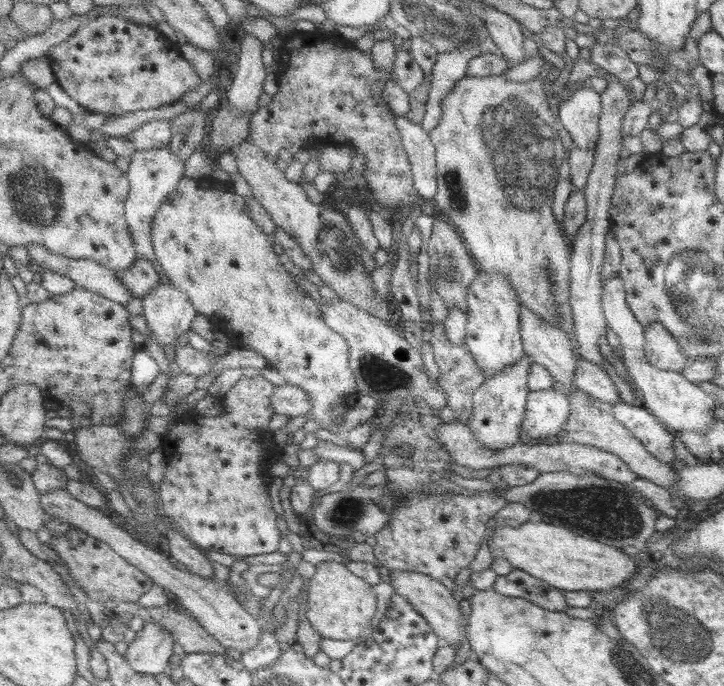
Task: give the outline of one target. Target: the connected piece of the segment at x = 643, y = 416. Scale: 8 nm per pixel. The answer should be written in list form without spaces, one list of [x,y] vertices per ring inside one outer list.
[[[621,401],[613,405],[611,414],[614,420],[634,435],[634,438],[646,448],[646,452],[650,452],[656,460],[664,464],[675,464],[674,434],[670,434],[641,403],[631,405]]]

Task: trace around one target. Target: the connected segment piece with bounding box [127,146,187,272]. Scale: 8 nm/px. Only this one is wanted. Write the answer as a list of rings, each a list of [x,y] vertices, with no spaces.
[[[171,146],[157,149],[136,150],[132,156],[129,178],[131,179],[131,196],[127,202],[127,220],[131,227],[132,236],[135,240],[137,253],[140,258],[147,258],[156,264],[160,272],[165,272],[165,268],[159,261],[155,239],[153,238],[153,227],[155,226],[156,215],[180,186],[181,181],[186,176],[187,161],[181,156],[176,156]]]

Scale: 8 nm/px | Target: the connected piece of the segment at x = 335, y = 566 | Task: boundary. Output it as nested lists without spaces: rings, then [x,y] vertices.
[[[322,562],[318,564],[317,572],[310,581],[308,595],[310,605],[305,618],[325,638],[336,640],[365,638],[370,633],[366,628],[378,614],[378,596],[372,586],[364,578],[356,576],[346,563]]]

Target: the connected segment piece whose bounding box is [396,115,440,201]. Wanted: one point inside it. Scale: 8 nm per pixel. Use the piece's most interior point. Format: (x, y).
(421, 147)

